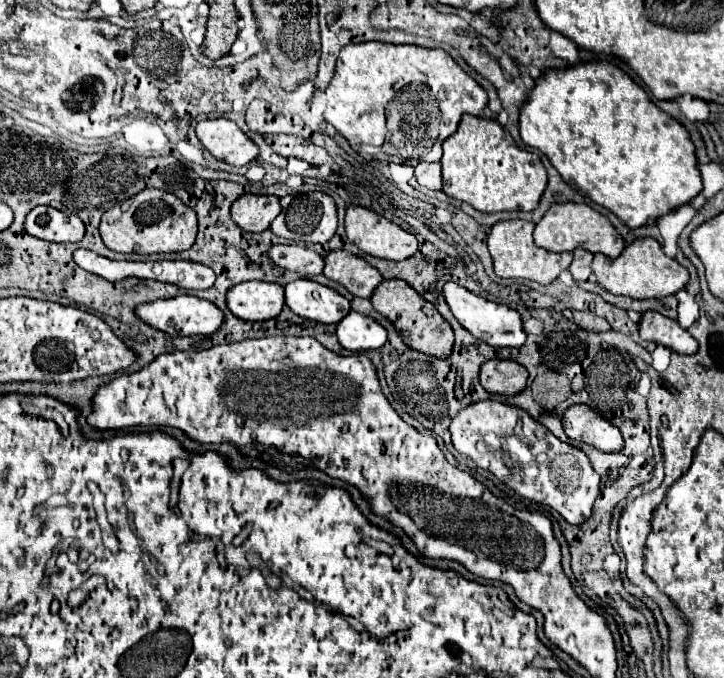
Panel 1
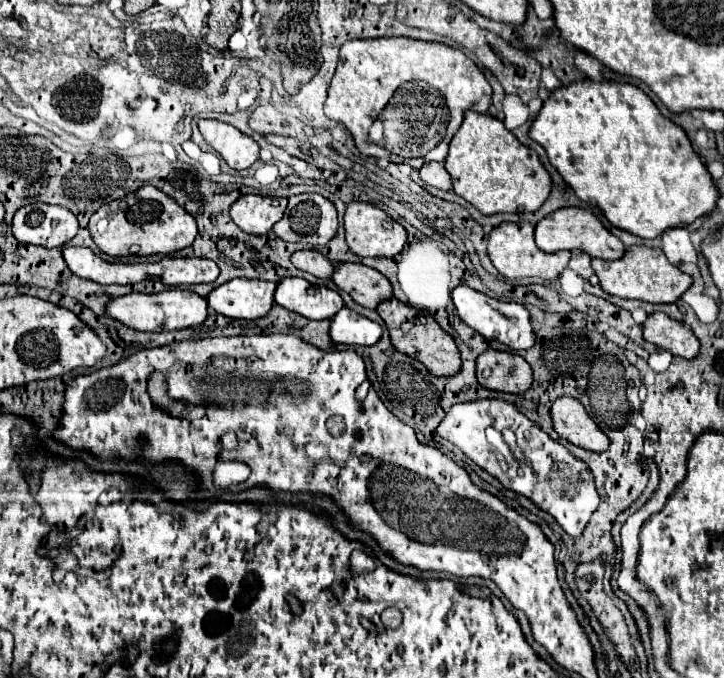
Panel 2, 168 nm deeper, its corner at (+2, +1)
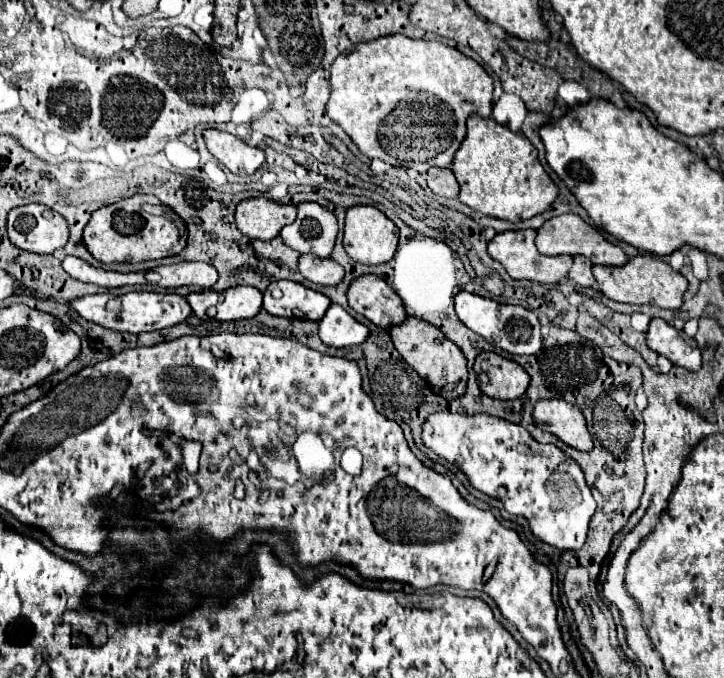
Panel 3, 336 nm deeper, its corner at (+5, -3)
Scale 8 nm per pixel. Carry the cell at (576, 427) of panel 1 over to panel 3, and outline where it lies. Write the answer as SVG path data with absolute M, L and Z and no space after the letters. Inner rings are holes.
M564 399L538 401L534 407L534 421L540 429L554 433L562 443L578 451L592 451L594 447L582 411Z

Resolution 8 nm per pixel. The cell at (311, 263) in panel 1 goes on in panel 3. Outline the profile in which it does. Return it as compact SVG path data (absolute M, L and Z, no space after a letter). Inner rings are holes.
M300 255L298 271L308 281L318 285L338 285L340 279L344 277L344 269L336 261L322 259L316 255Z

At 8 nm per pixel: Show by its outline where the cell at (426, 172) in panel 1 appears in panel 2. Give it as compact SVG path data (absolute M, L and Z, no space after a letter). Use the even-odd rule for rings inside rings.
M425 163L425 165L421 167L419 175L421 175L421 179L423 179L427 185L437 187L437 189L443 189L443 191L451 189L451 185L453 185L453 183L451 183L451 175L447 173L447 169L445 169L443 163Z

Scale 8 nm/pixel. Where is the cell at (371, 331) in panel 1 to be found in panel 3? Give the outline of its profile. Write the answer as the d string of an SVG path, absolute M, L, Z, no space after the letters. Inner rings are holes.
M330 305L326 315L320 319L320 339L330 347L352 347L362 345L370 335L370 329L358 323L340 305Z

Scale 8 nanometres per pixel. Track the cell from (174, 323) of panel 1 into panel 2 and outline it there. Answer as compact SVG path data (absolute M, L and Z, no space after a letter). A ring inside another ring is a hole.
M167 289L161 293L129 293L107 301L105 313L135 331L177 331L201 325L207 319L207 301L189 289Z

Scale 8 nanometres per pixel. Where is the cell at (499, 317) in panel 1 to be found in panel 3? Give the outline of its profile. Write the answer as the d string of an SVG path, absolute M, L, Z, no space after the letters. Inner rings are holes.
M460 291L454 297L456 303L456 315L458 319L472 329L474 333L482 335L486 341L490 341L494 347L500 347L512 355L534 355L542 349L542 337L540 337L540 323L538 317L520 307L520 305L506 305L498 303L494 299L486 299L468 291Z

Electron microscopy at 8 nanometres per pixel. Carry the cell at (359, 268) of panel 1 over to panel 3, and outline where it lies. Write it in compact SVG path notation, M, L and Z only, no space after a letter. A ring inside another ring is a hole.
M360 275L352 279L346 295L350 307L374 325L388 329L390 325L406 319L400 297L384 279L376 275Z

